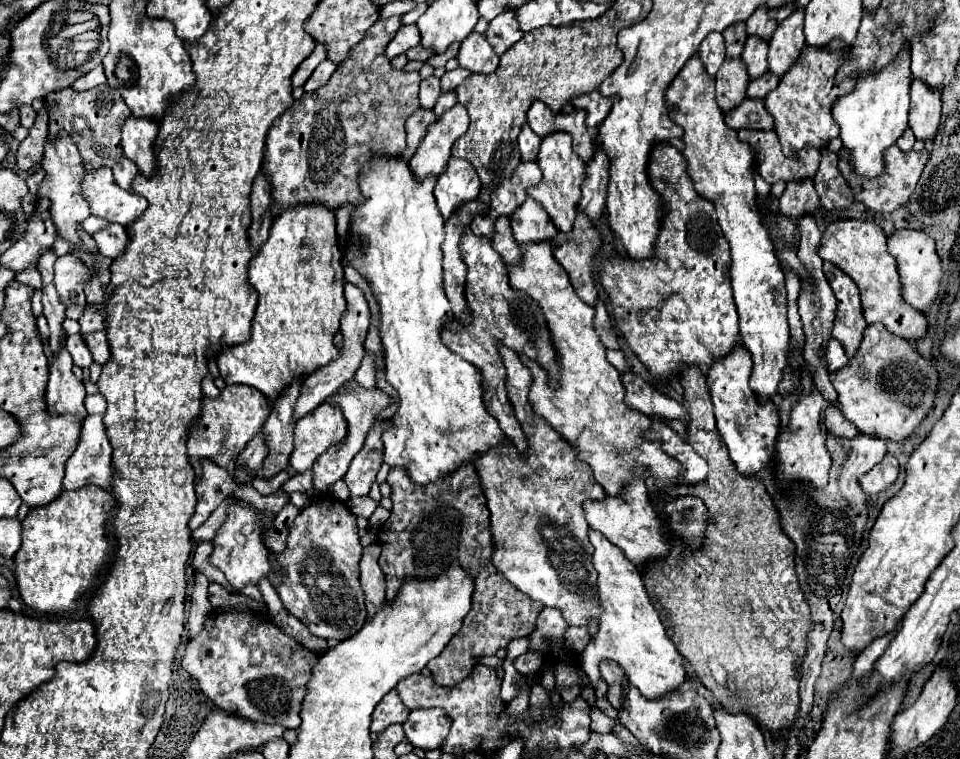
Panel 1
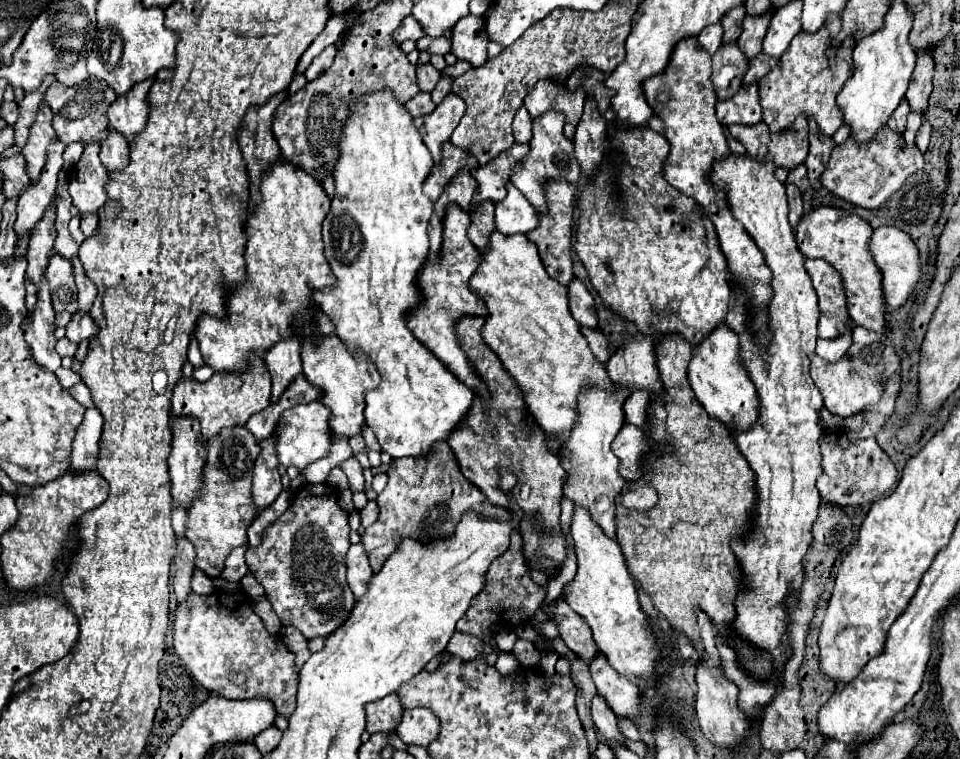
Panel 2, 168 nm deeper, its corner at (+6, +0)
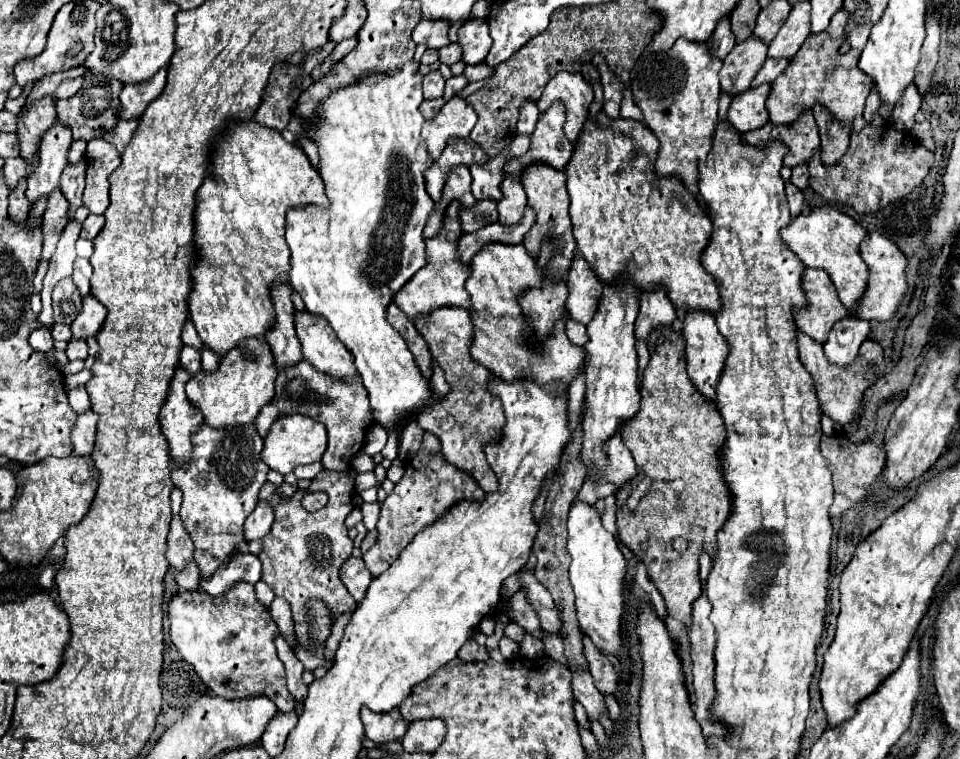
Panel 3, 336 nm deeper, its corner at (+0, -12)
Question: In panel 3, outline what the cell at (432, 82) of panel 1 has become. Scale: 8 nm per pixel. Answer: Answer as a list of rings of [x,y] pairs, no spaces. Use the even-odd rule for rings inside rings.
[[[429,72],[423,78],[423,96],[427,100],[431,98],[441,98],[443,96],[443,88],[445,88],[445,78],[441,76],[441,72]]]

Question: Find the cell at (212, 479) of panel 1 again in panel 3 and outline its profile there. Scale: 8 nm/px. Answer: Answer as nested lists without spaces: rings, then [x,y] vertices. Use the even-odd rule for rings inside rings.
[[[177,368],[177,374],[171,380],[167,402],[161,408],[161,420],[159,420],[163,434],[169,442],[171,458],[177,466],[187,464],[191,460],[193,456],[191,436],[203,424],[201,412],[193,408],[185,396],[185,384],[189,378],[191,376],[183,368]]]

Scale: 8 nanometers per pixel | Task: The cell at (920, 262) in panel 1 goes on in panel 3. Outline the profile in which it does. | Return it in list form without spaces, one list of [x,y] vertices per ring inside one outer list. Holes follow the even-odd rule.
[[[869,232],[869,236],[861,242],[861,256],[869,266],[869,286],[865,298],[861,298],[861,304],[857,308],[857,318],[891,320],[897,314],[907,292],[907,258],[895,242],[881,236],[879,232]]]

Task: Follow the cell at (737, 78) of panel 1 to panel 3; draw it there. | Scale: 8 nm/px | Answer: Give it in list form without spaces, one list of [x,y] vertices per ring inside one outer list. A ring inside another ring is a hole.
[[[749,36],[745,42],[737,44],[723,60],[723,68],[719,72],[721,90],[729,96],[743,94],[751,86],[755,74],[761,70],[765,58],[767,46],[759,38]]]

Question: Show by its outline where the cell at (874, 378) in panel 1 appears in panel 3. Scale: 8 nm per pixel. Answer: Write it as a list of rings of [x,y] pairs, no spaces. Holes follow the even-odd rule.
[[[803,332],[797,334],[797,342],[799,342],[799,358],[803,362],[803,366],[807,368],[807,372],[813,376],[815,382],[815,390],[819,394],[819,402],[823,408],[823,414],[827,414],[833,422],[837,424],[849,424],[857,412],[863,406],[863,394],[869,386],[873,386],[883,374],[885,374],[885,356],[883,356],[883,348],[867,338],[861,344],[859,356],[851,366],[833,366],[827,362],[823,348],[819,342],[815,342],[813,338],[805,336]]]

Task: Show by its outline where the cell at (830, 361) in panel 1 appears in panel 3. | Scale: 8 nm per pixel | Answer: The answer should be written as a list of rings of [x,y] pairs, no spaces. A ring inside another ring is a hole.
[[[847,316],[839,320],[829,332],[829,340],[823,344],[825,356],[835,366],[849,366],[859,352],[859,346],[869,336],[869,322]]]

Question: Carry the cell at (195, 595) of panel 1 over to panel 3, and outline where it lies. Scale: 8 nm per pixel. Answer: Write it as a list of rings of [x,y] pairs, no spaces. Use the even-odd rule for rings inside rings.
[[[173,516],[171,532],[167,536],[167,560],[175,570],[183,570],[189,562],[193,562],[193,542],[187,536],[179,516]]]

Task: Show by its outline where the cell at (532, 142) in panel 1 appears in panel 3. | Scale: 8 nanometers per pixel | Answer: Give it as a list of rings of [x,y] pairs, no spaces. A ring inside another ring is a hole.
[[[527,102],[521,106],[521,116],[519,116],[519,124],[517,124],[517,134],[527,134],[531,136],[533,130],[535,130],[535,124],[537,124],[537,118],[539,118],[539,110],[533,102]]]

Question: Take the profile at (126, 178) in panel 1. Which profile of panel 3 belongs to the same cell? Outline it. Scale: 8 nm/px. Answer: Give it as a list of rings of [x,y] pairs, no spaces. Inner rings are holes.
[[[119,120],[119,122],[117,122],[117,126],[115,126],[113,130],[109,130],[103,138],[105,138],[105,140],[109,140],[111,144],[115,144],[117,152],[119,152],[119,154],[123,154],[123,152],[125,152],[125,148],[127,148],[127,144],[129,144],[129,140],[133,138],[135,128],[137,128],[137,120],[131,120],[131,122]]]

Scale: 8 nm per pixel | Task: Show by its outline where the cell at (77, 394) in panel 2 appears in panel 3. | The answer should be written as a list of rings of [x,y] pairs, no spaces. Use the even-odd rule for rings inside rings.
[[[83,386],[81,388],[75,388],[75,390],[69,390],[67,396],[69,396],[69,404],[71,404],[71,408],[75,412],[87,412],[87,410],[91,410],[89,396],[87,396],[87,392],[85,392]]]

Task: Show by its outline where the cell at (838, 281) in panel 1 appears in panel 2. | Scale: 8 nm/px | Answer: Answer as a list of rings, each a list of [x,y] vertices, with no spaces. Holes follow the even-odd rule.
[[[805,260],[805,270],[809,272],[819,298],[817,336],[839,336],[839,332],[843,332],[843,324],[849,320],[839,272],[835,272],[835,268],[831,268],[825,260]]]

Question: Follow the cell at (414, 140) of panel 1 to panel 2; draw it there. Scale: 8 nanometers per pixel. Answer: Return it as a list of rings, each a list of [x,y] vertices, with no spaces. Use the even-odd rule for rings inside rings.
[[[419,92],[417,96],[413,96],[413,98],[405,104],[405,108],[411,110],[411,116],[413,116],[413,118],[417,118],[417,116],[421,116],[421,114],[433,112],[435,104],[433,104],[429,92]]]

